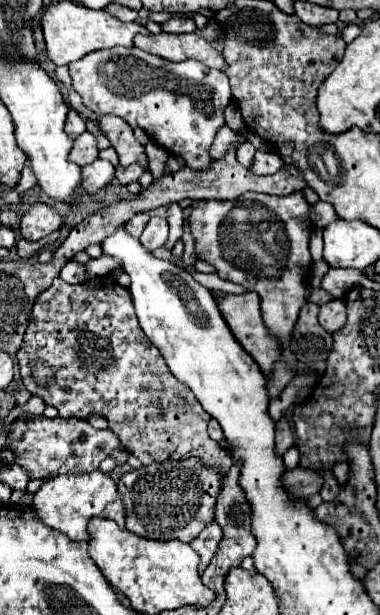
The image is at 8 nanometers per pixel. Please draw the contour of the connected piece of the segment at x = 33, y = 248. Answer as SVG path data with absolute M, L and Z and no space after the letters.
M52 232L48 238L40 240L40 242L26 242L26 240L18 240L18 244L16 244L18 256L20 256L20 258L32 258L32 256L36 256L42 248L46 248L46 246L54 244L54 242L58 240L58 236L60 236L60 232Z

